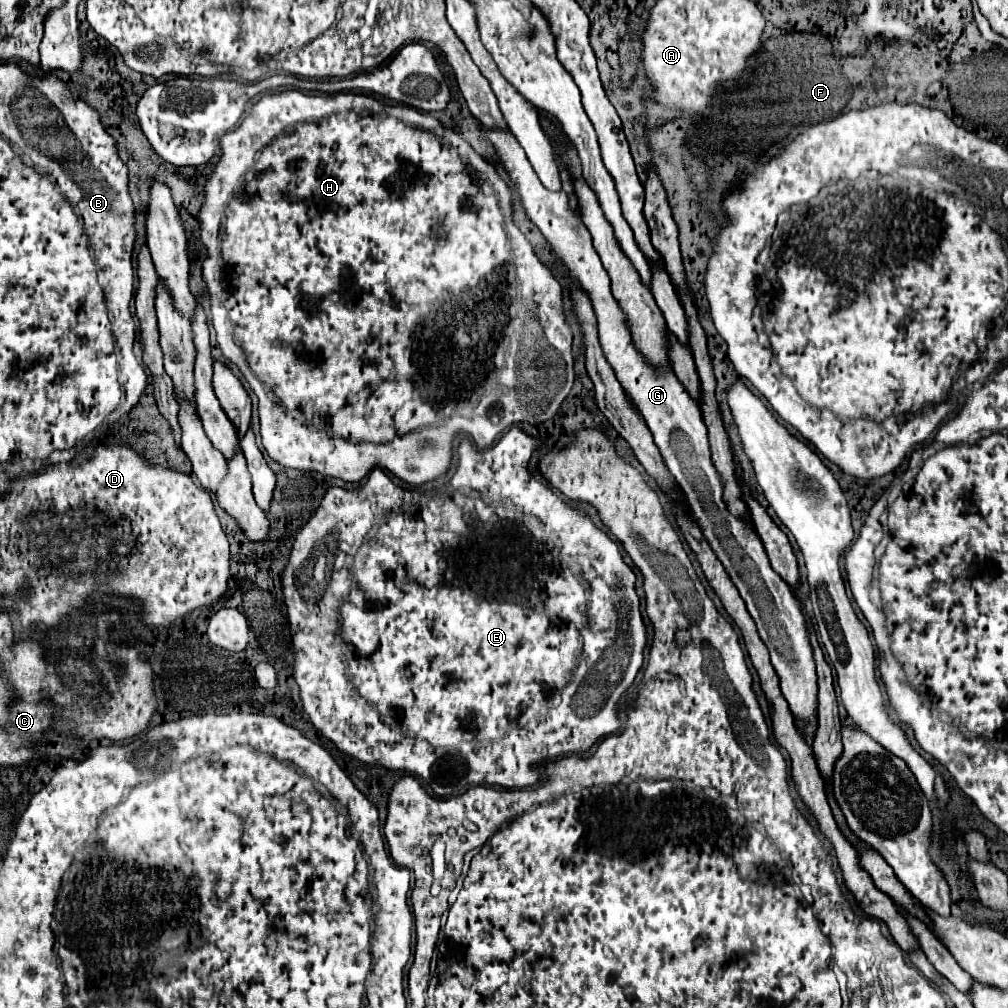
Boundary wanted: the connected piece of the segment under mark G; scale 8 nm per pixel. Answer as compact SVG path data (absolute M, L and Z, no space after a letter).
M479 125L479 127L483 129L483 135L495 145L501 163L509 171L511 181L521 195L527 217L541 229L541 233L551 243L555 253L567 265L569 275L577 283L577 287L587 293L593 305L595 317L597 317L599 343L601 343L605 359L613 367L615 377L623 385L625 393L631 397L631 401L643 415L647 427L653 433L655 445L661 449L665 465L669 467L677 483L685 489L685 495L689 497L689 505L693 505L693 517L701 521L701 531L705 539L709 541L717 559L723 563L727 575L731 577L733 585L743 597L747 611L757 625L759 637L763 639L763 643L767 645L771 653L771 663L781 679L781 691L793 715L805 723L805 731L809 735L815 735L817 731L817 671L815 671L813 647L809 643L807 619L801 611L799 601L791 593L791 587L771 569L767 553L757 533L749 533L749 529L745 529L745 525L741 525L741 521L737 521L737 517L733 517L725 509L725 503L721 501L721 479L717 477L717 469L713 469L713 461L709 453L709 437L707 437L707 429L705 429L699 405L695 403L695 399L691 399L691 395L685 391L683 383L677 379L673 369L669 369L669 365L653 367L637 351L633 337L631 337L631 327L627 323L627 315L617 305L617 299L611 293L611 279L607 271L603 269L597 251L593 249L591 233L587 231L579 215L571 209L569 195L565 191L553 193L543 187L529 159L525 157L525 151L521 149L521 145L515 141L513 135L509 135L507 131L487 129L485 125Z

